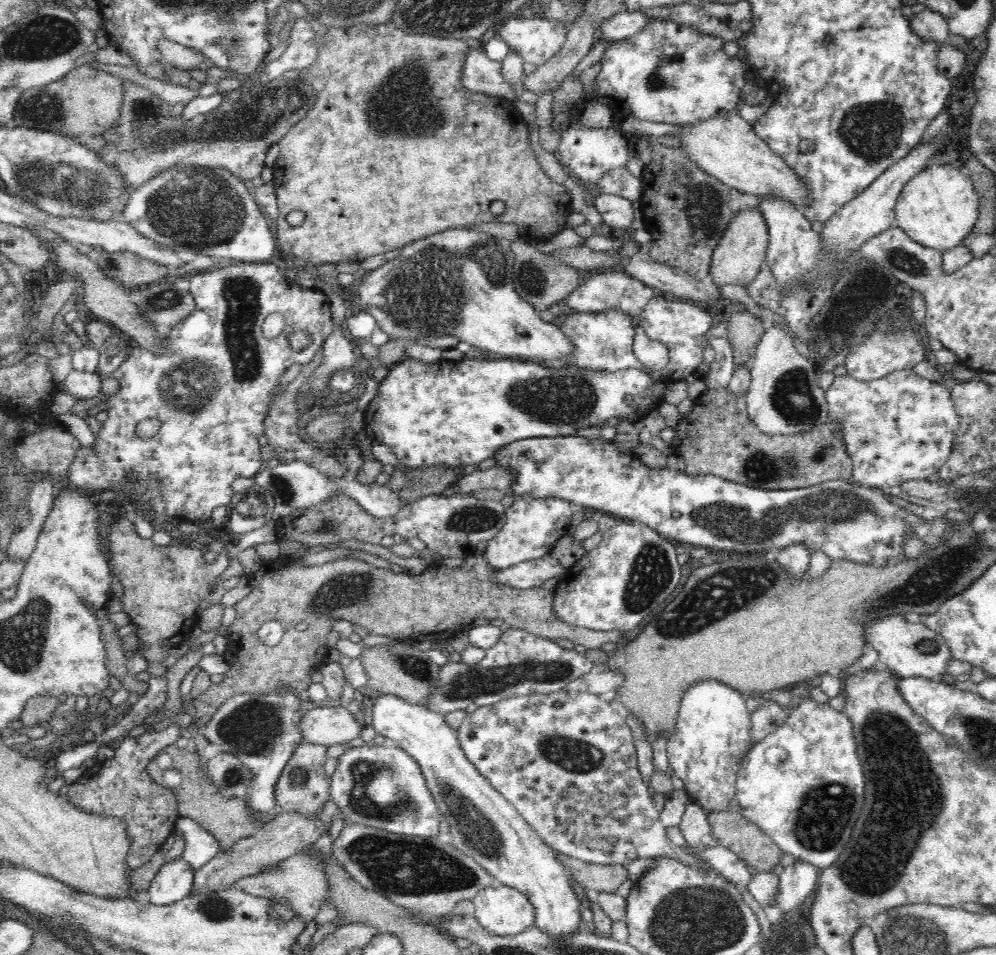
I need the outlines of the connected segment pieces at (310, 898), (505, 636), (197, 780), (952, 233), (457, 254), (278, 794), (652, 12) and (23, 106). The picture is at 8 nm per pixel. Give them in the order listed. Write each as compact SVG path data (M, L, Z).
M294 855L283 861L284 864L277 866L276 872L270 874L256 874L240 878L234 882L230 889L240 890L247 894L252 894L257 898L266 898L268 900L292 902L293 910L303 919L305 928L310 922L313 922L323 905L323 899L328 897L328 882L323 866L321 866L318 855Z
M503 627L499 641L488 650L485 657L474 666L449 662L440 670L440 680L431 694L428 708L439 714L490 706L500 700L519 696L547 695L563 690L566 684L584 678L596 668L585 654L578 653L572 645L552 638L538 636L524 629Z
M175 743L162 748L148 763L147 771L159 785L165 786L164 773L168 769L177 768L182 774L182 782L172 788L178 801L178 809L181 817L193 818L201 824L218 841L222 851L228 852L240 838L250 837L258 832L267 822L263 822L253 814L253 810L247 805L247 799L243 796L223 796L217 788L217 784L207 773L207 765L200 763L198 749L193 743L186 747L178 747Z
M933 161L905 184L896 200L895 220L912 240L945 252L960 245L972 232L978 220L979 200L973 180L962 168L954 168L952 162L936 164Z
M458 227L456 229L448 229L444 232L436 233L435 235L427 236L426 238L417 240L416 242L407 244L399 249L400 254L390 261L386 261L375 270L366 272L363 278L356 282L356 284L347 293L348 303L355 309L366 311L371 314L378 323L377 330L386 332L389 338L394 340L403 340L406 344L410 342L418 342L427 338L434 337L444 338L452 336L458 342L466 342L476 348L478 352L494 352L494 354L504 354L504 356L520 356L520 358L528 358L528 360L550 360L556 362L554 365L566 366L571 364L571 358L575 353L575 344L569 339L567 334L556 323L546 322L542 320L539 312L526 299L520 296L519 292L513 285L512 268L514 262L514 253L512 253L511 243L506 239L499 239L486 232L478 232L473 228Z
M303 742L292 752L274 786L274 798L279 810L295 810L300 814L316 814L321 811L330 796L331 784L331 779L324 776L326 749L327 746Z
M688 3L672 4L672 6L654 6L654 8L642 8L641 13L648 18L660 17L674 19L678 23L691 25L695 29L705 34L722 37L725 42L739 42L742 31L740 29L731 30L728 24L705 13L698 6Z
M87 65L74 67L62 78L43 87L24 91L14 110L16 125L42 130L57 130L67 134L103 134L120 118L122 108L122 81Z

